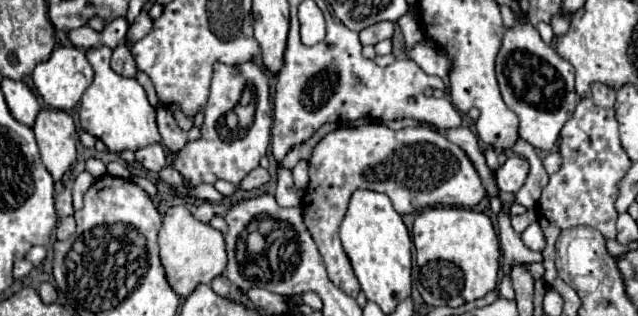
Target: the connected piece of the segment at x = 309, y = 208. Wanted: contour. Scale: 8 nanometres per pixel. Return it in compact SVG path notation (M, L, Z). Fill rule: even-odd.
M369 123L363 127L339 127L327 133L313 147L309 159L309 187L305 189L301 207L305 225L317 243L331 283L349 297L357 297L359 283L341 247L339 225L357 189L385 193L399 215L413 213L427 205L475 207L485 197L481 177L467 153L431 129L405 127L393 131L385 125Z

